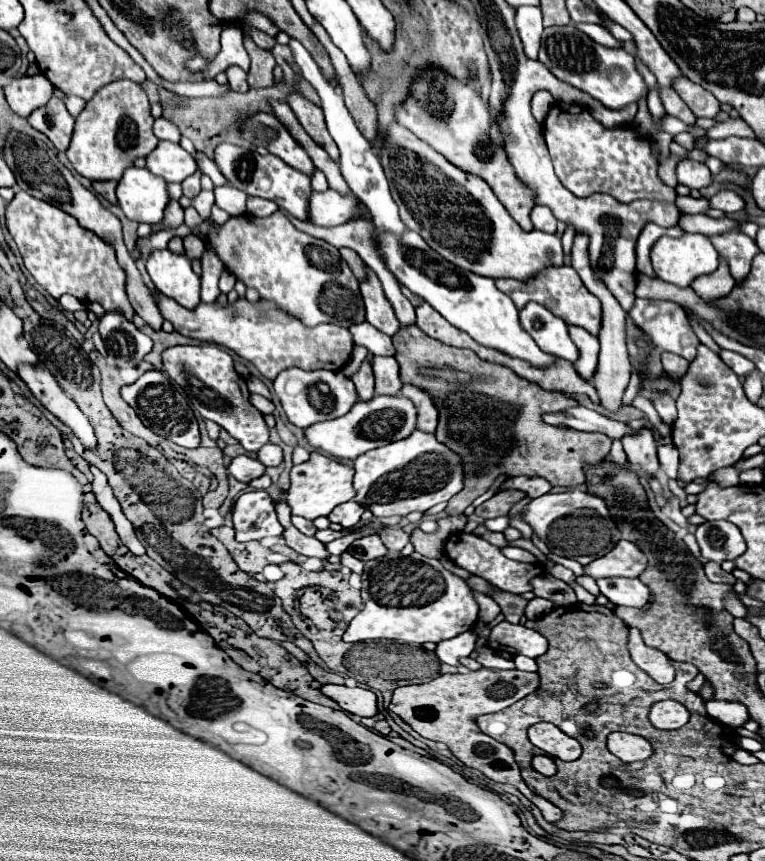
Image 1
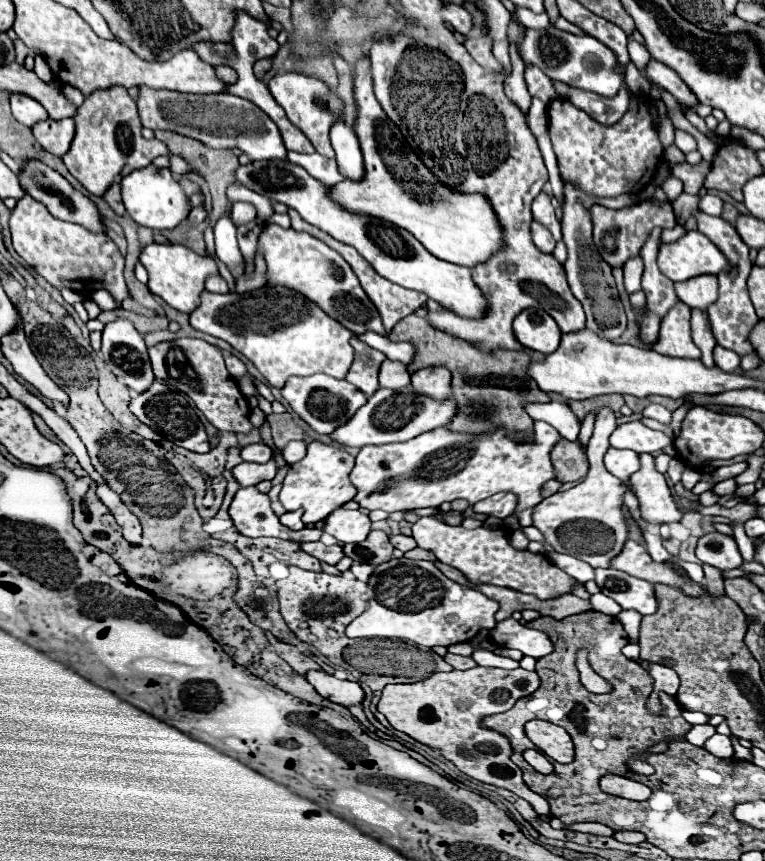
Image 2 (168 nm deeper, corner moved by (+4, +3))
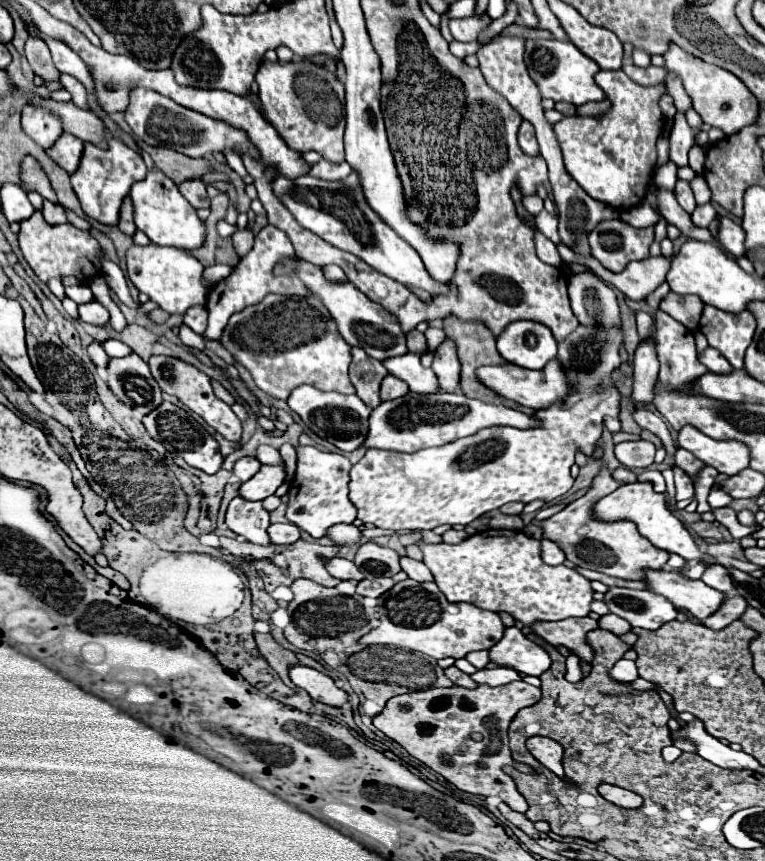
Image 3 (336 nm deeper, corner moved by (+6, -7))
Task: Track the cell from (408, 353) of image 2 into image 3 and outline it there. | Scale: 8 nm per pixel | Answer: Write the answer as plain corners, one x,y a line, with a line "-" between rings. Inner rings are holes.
403,354
403,356
385,358
383,364
389,370
389,374
407,382
409,390
415,394
431,394
431,392
439,390
433,370
425,368
417,354

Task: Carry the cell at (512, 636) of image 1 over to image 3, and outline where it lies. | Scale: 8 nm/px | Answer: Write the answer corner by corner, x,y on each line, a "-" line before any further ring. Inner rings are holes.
505,628
503,638
489,650
491,662
509,666
521,674
539,676
551,666
549,654
535,642
531,642
519,628

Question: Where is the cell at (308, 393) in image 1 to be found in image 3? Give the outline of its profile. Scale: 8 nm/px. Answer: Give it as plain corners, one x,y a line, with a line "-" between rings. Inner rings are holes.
299,386
291,392
287,400
289,408
301,416
301,420
321,438
335,444
339,450
351,452
361,446
367,434
367,418
371,414
371,408
365,406
365,402
359,396
345,396
337,392
321,392
313,386

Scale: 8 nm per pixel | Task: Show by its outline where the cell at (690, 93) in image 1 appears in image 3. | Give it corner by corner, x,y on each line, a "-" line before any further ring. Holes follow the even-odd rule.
623,64
623,72
633,82
637,82
641,86
659,86
659,84
665,84
665,80
667,80
667,70
665,68
657,68
657,66
639,68
635,64

